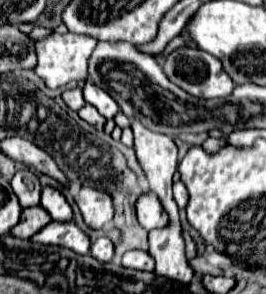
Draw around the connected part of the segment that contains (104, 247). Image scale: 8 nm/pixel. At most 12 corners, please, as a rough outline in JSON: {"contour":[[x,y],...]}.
{"contour":[[108,237],[92,243],[90,255],[102,263],[112,261],[114,243]]}

